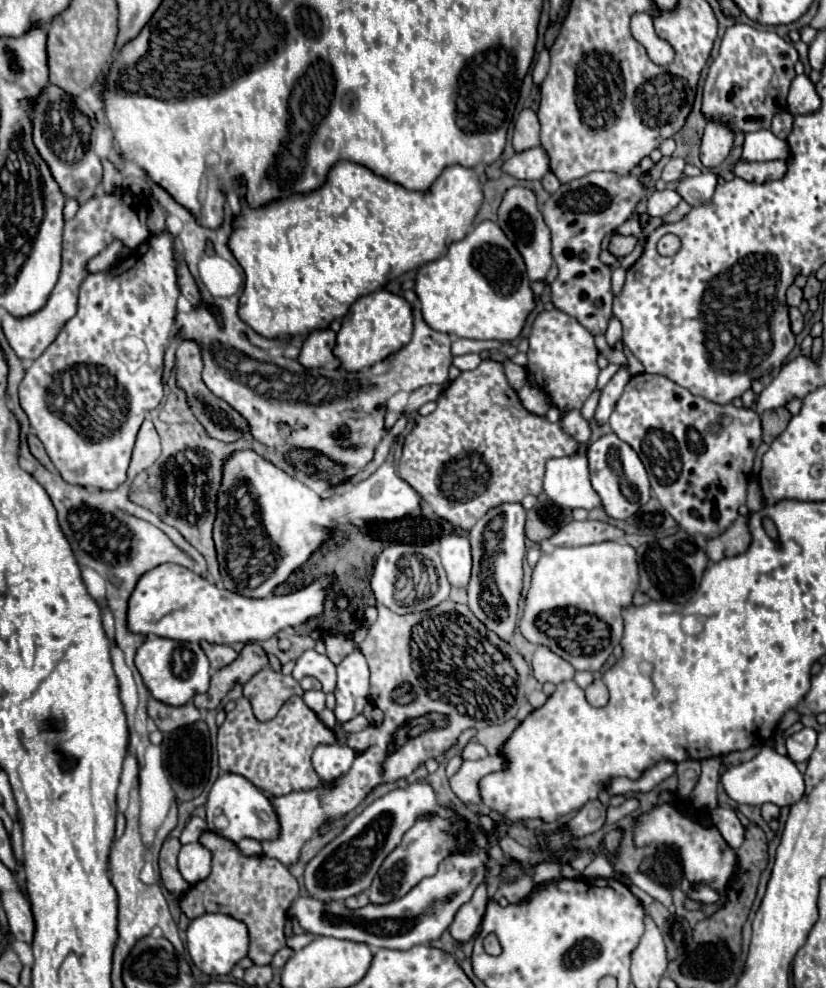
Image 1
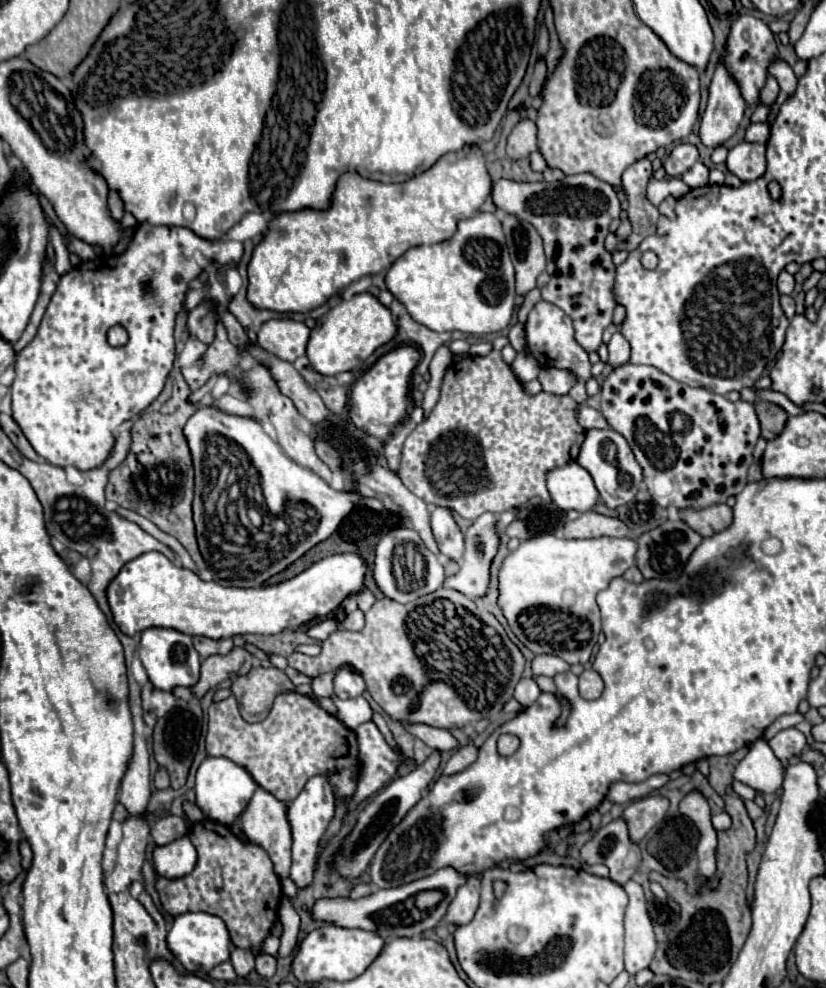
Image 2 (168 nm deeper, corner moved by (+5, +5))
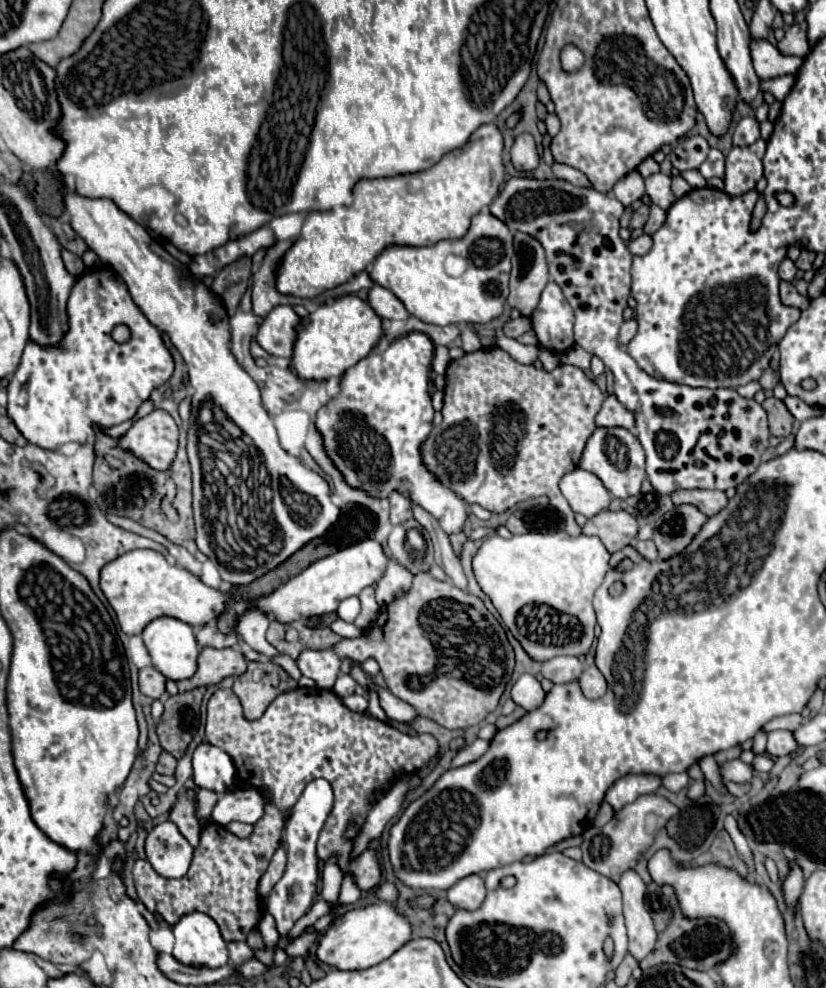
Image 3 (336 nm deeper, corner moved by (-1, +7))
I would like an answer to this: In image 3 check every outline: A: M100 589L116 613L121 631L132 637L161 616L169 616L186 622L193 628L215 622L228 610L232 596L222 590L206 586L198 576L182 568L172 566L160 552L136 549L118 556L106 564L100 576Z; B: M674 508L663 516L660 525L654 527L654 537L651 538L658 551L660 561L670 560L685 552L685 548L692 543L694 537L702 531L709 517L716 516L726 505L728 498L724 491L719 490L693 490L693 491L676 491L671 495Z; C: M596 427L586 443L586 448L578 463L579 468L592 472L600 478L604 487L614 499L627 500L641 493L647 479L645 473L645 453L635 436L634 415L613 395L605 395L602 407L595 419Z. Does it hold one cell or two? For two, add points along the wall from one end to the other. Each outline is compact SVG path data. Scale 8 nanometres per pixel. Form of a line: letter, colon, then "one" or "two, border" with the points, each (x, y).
A: one
B: two, border (675, 505), (683, 503), (692, 504), (708, 517)
C: two, border (597, 427), (619, 426), (625, 427), (634, 433)

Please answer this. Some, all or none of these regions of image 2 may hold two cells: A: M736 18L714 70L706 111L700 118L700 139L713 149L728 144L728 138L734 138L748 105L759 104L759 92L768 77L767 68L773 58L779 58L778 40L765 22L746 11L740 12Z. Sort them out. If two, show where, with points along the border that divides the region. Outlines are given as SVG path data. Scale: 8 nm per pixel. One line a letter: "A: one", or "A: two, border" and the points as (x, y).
A: two, border (722, 54), (724, 65), (736, 82), (741, 96), (747, 105)

